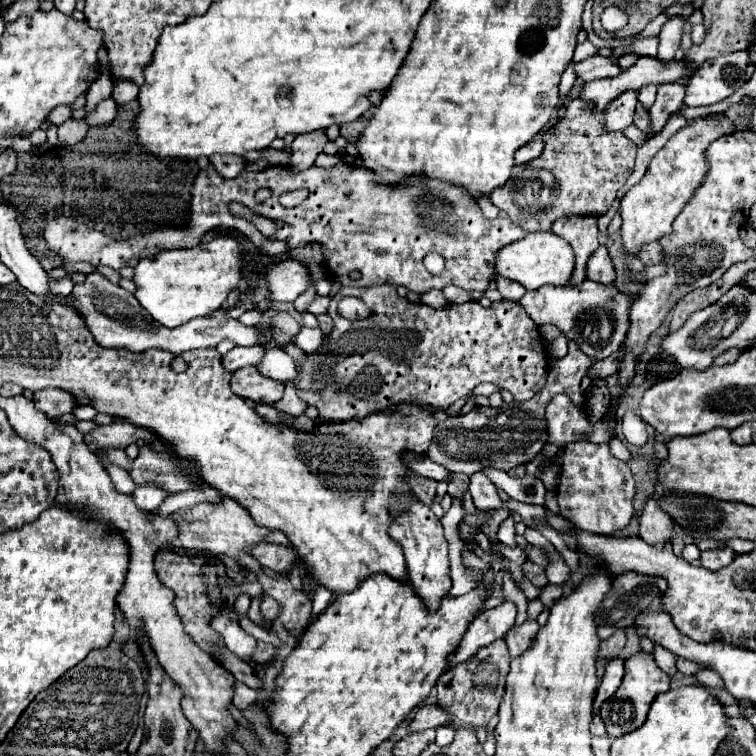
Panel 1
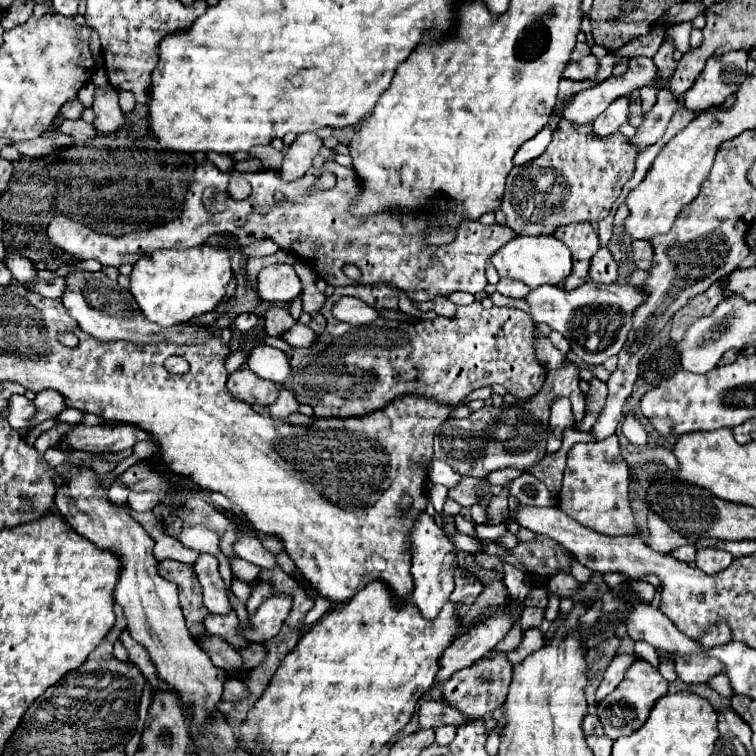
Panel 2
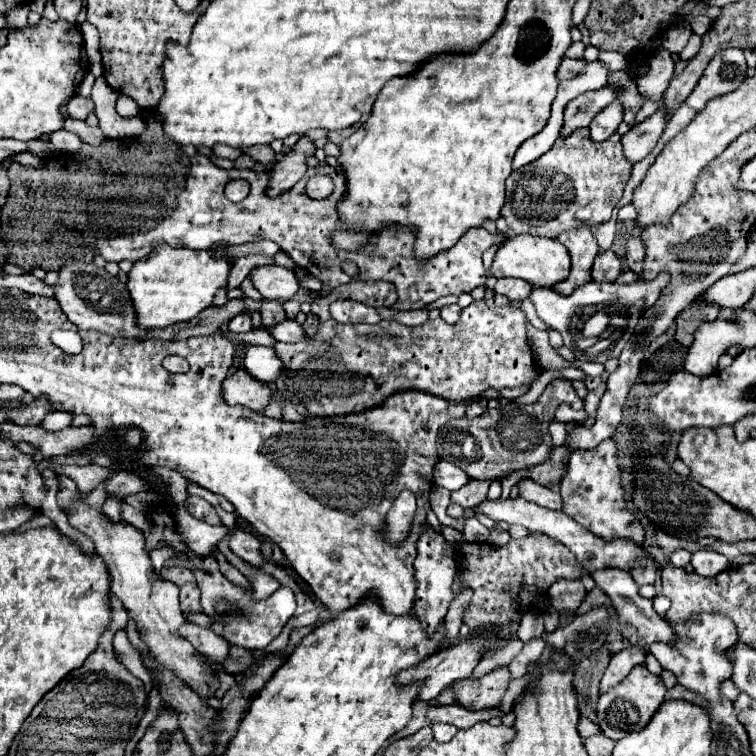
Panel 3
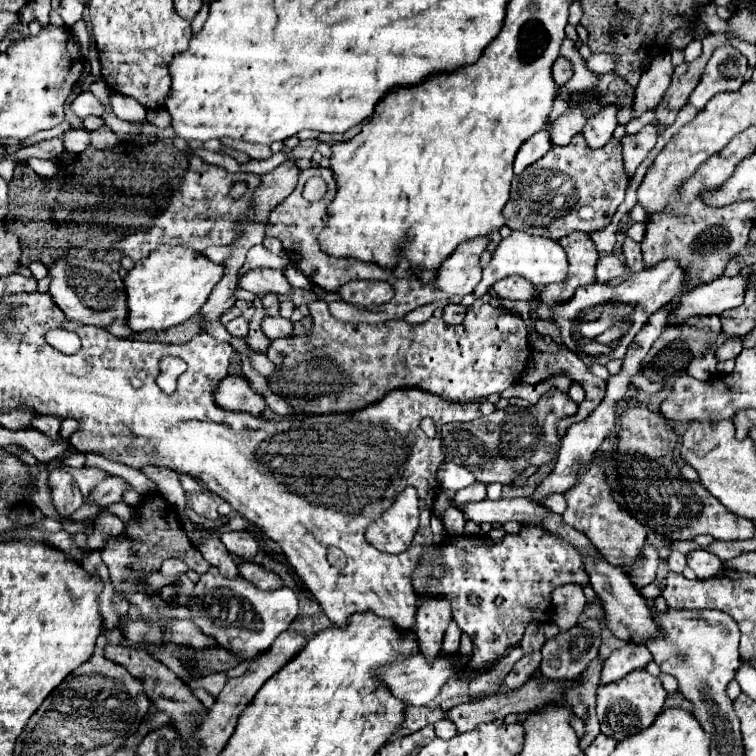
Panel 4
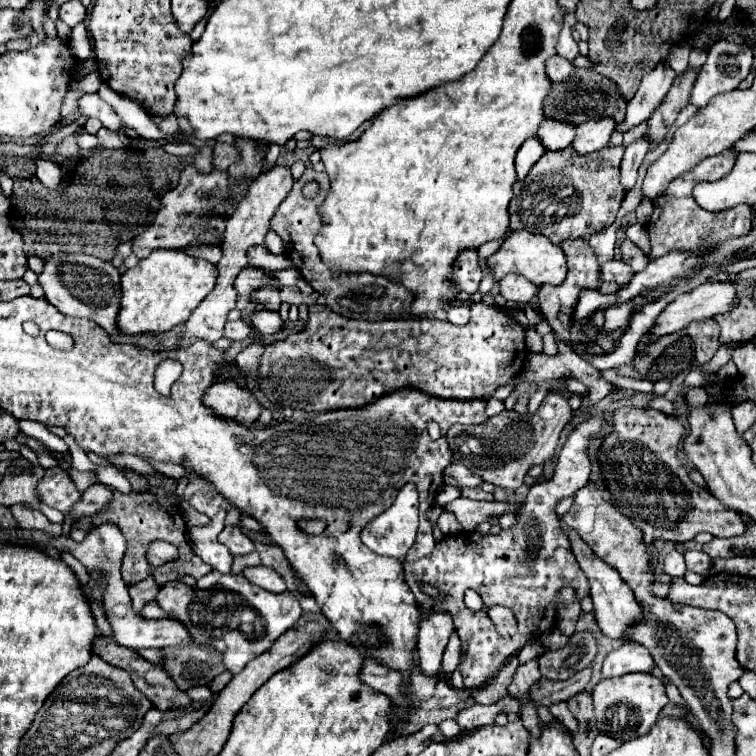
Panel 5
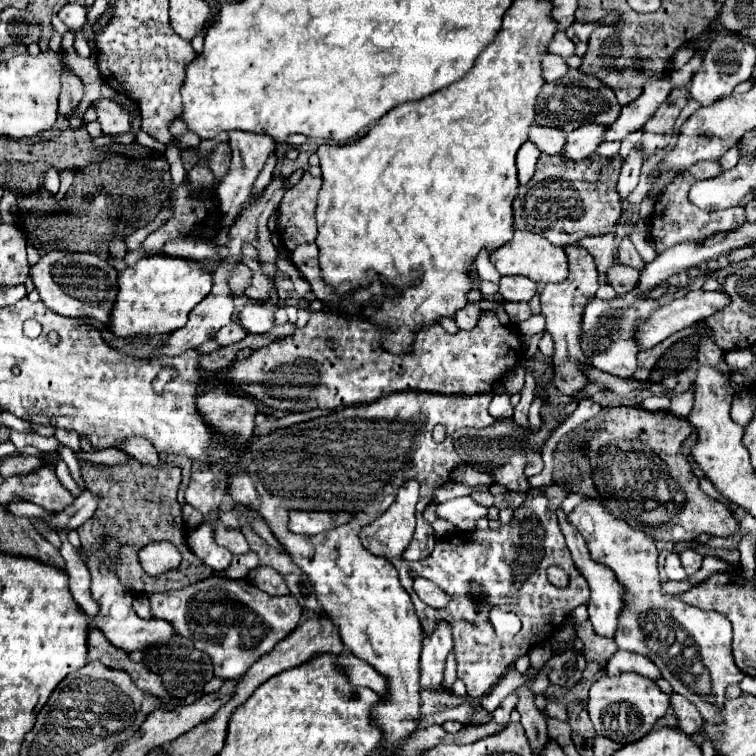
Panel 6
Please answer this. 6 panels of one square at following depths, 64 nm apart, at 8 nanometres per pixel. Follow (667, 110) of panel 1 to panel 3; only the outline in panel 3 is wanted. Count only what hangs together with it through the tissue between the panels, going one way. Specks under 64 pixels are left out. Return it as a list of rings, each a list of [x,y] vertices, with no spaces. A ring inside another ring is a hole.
[[[660,106],[660,110],[652,118],[644,120],[640,126],[632,128],[628,134],[622,136],[624,154],[632,164],[640,162],[642,158],[646,158],[652,152],[652,148],[656,146],[666,122],[668,122],[668,116],[664,114],[664,108]]]

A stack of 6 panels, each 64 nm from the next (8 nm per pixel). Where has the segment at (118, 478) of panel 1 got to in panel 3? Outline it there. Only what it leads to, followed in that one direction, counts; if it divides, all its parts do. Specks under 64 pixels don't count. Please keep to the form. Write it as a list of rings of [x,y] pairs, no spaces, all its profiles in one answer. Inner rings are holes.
[[[106,498],[102,510],[104,510],[104,514],[106,514],[110,520],[122,520],[122,518],[120,518],[120,504],[122,504],[122,500]]]

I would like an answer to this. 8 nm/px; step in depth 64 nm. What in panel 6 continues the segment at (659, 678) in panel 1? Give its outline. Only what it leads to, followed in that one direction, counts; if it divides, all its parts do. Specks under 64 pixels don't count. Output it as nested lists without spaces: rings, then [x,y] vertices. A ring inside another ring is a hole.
[[[604,674],[592,684],[586,702],[586,710],[592,718],[596,732],[620,744],[630,744],[644,738],[652,730],[656,720],[660,720],[666,714],[668,706],[670,698],[656,686],[656,682],[636,674],[620,674],[620,676]]]

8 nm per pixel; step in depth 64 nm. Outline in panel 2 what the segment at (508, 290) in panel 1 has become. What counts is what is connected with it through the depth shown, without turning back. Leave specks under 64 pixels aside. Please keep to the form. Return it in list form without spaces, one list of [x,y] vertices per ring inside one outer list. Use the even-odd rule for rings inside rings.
[[[500,278],[500,282],[496,284],[496,290],[504,296],[510,296],[510,298],[524,298],[530,292],[530,288],[524,282],[508,280],[508,278]]]

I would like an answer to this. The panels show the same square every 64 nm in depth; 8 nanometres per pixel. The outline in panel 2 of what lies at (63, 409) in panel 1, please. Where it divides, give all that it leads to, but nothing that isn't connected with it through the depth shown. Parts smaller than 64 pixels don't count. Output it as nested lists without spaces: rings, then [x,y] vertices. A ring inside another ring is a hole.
[[[46,390],[46,392],[36,394],[34,406],[36,406],[36,416],[32,420],[36,420],[36,424],[40,424],[48,418],[54,418],[58,412],[64,410],[64,398],[54,390]]]

